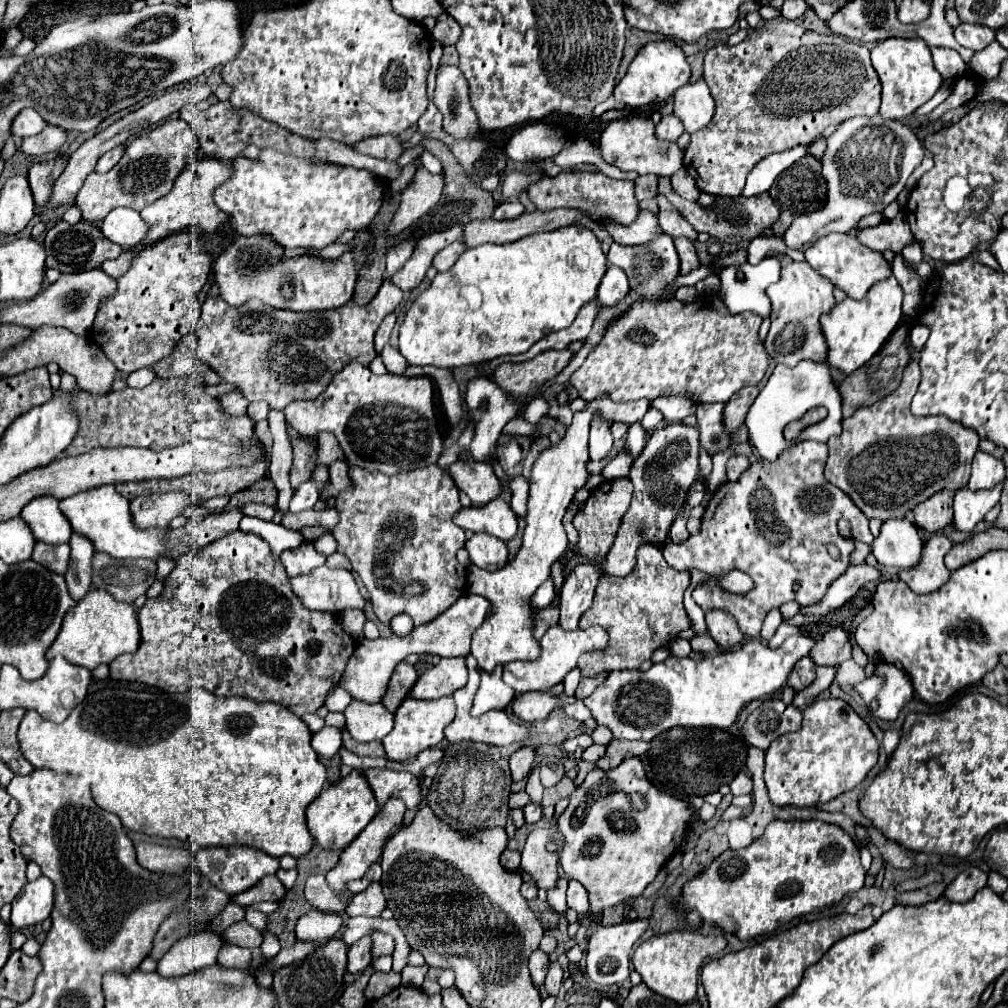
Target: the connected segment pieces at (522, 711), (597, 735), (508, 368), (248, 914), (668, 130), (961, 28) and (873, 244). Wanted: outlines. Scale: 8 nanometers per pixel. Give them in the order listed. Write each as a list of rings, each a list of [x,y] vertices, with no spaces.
[[[533,691],[533,693],[521,693],[513,699],[513,713],[515,717],[519,717],[525,723],[533,723],[539,719],[545,719],[553,709],[557,709],[561,705],[561,701],[573,701],[567,699],[567,695],[555,697],[549,693],[541,693],[541,691]]]
[[[595,727],[595,731],[591,733],[591,739],[599,745],[607,745],[613,739],[613,733],[609,727]]]
[[[549,349],[549,351],[543,351],[539,353],[537,357],[525,361],[525,363],[503,363],[495,373],[493,373],[493,381],[505,391],[509,393],[511,397],[527,397],[527,399],[533,399],[537,395],[537,389],[549,381],[549,379],[555,379],[557,373],[571,361],[571,351],[555,351],[555,349]]]
[[[253,907],[245,909],[245,921],[249,921],[249,923],[251,923],[255,929],[259,929],[259,931],[263,931],[263,929],[265,929],[267,919],[269,919],[269,915],[261,913],[259,909],[253,909]]]
[[[665,115],[657,125],[657,137],[663,141],[677,141],[683,133],[683,123],[675,115]]]
[[[969,23],[957,25],[953,29],[953,35],[963,47],[969,47],[973,51],[981,51],[995,39],[995,31],[989,31],[989,27],[977,27],[977,25],[969,25]]]
[[[899,213],[893,221],[881,221],[873,229],[865,229],[857,233],[857,239],[875,251],[891,249],[893,253],[901,253],[909,243],[913,243],[913,235],[909,231],[909,223],[905,223],[905,215]]]

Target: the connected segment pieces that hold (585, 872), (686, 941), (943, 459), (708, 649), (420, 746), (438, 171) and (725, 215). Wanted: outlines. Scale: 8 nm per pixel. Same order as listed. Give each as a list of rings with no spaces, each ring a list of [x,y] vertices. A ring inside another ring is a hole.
[[[637,757],[623,759],[615,769],[593,769],[585,781],[571,793],[569,807],[559,815],[557,825],[565,835],[565,851],[561,855],[561,867],[569,879],[577,879],[589,891],[591,911],[625,903],[629,897],[639,897],[645,887],[655,879],[657,871],[673,857],[685,837],[687,821],[693,813],[685,801],[679,801],[667,793],[657,791],[647,777]]]
[[[687,931],[653,935],[635,949],[631,963],[651,991],[683,1005],[683,1003],[691,1003],[697,997],[697,977],[703,961],[707,957],[713,957],[715,953],[721,953],[725,945],[727,941],[723,935],[699,935]]]
[[[911,359],[903,371],[903,379],[899,387],[885,395],[881,401],[873,405],[861,405],[851,417],[843,419],[841,435],[827,441],[829,459],[825,465],[825,477],[829,483],[845,491],[853,503],[869,517],[869,519],[893,519],[901,515],[911,515],[911,509],[947,487],[957,491],[957,487],[965,487],[971,475],[971,463],[975,453],[979,451],[979,435],[973,429],[963,427],[957,421],[947,417],[915,417],[909,409],[913,395],[917,393],[921,379],[919,361]]]
[[[709,633],[705,635],[695,635],[691,641],[691,647],[693,647],[693,653],[703,653],[703,655],[713,655],[719,651],[719,647],[713,643],[713,637]]]
[[[453,697],[437,699],[437,701],[419,701],[419,699],[405,699],[395,711],[395,727],[393,731],[381,741],[385,747],[385,757],[389,761],[407,761],[417,757],[423,749],[439,745],[445,735],[443,729],[455,719],[455,703]]]
[[[425,151],[425,153],[421,155],[421,165],[423,165],[425,169],[429,169],[433,175],[443,175],[441,161],[439,161],[437,157],[431,157],[431,155],[429,155],[429,151]]]
[[[659,177],[659,187],[657,193],[667,197],[687,219],[689,223],[701,233],[709,233],[721,243],[741,243],[741,241],[753,241],[755,237],[763,235],[767,229],[773,227],[773,223],[779,219],[779,209],[773,203],[769,193],[761,193],[757,197],[715,197],[715,203],[709,207],[703,207],[699,201],[687,201],[679,197],[673,187],[669,177]]]

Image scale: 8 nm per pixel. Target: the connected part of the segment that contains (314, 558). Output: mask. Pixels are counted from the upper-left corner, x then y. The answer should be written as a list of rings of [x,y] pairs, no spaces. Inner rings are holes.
[[[303,541],[299,547],[283,551],[281,561],[287,569],[287,575],[293,577],[293,575],[305,575],[311,569],[325,565],[325,555],[319,553],[311,541]]]

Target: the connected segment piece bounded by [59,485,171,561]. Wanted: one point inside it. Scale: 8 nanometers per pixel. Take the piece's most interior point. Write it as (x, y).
(103, 516)

